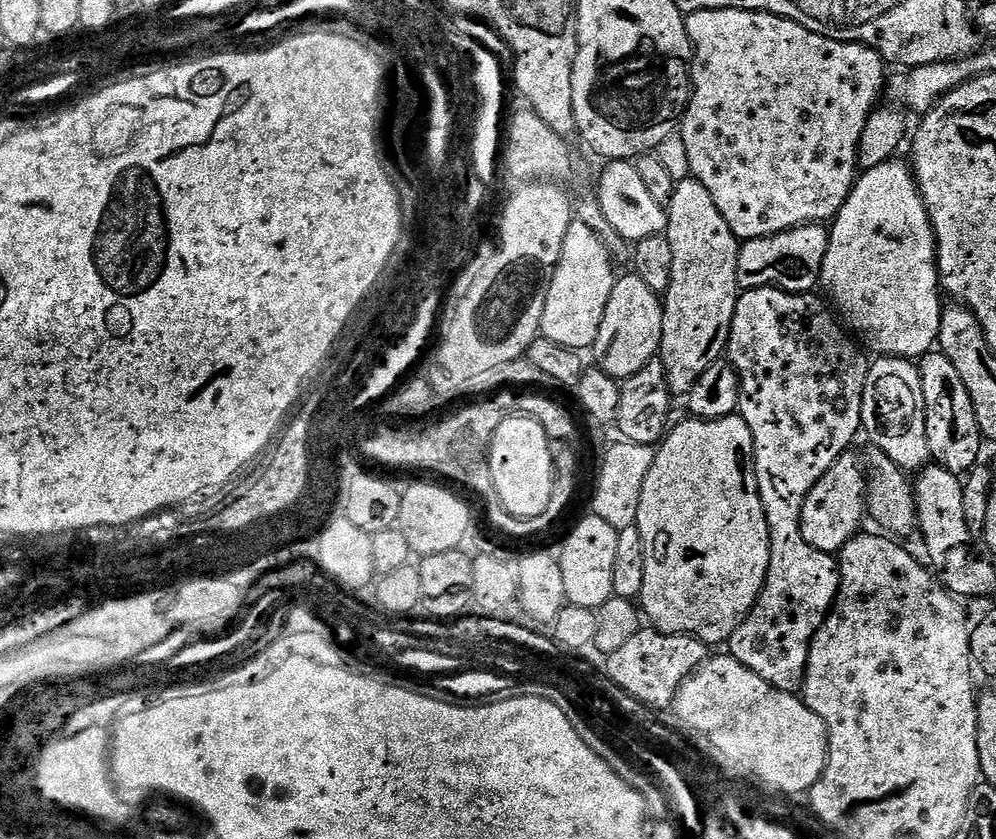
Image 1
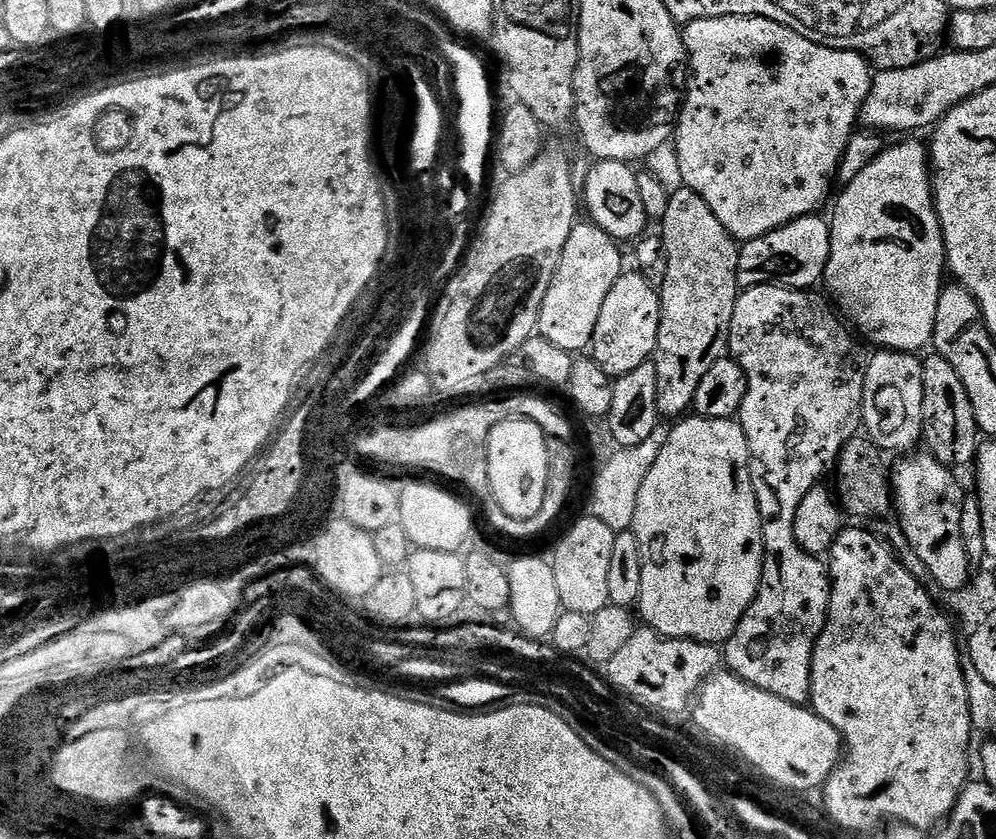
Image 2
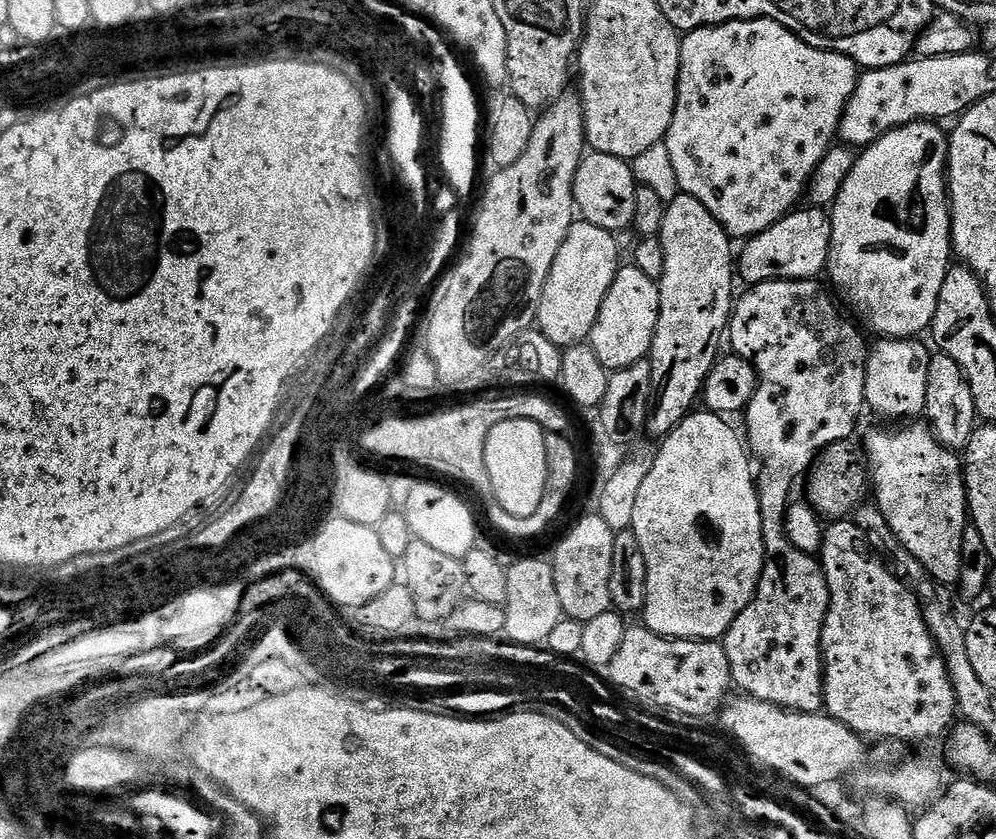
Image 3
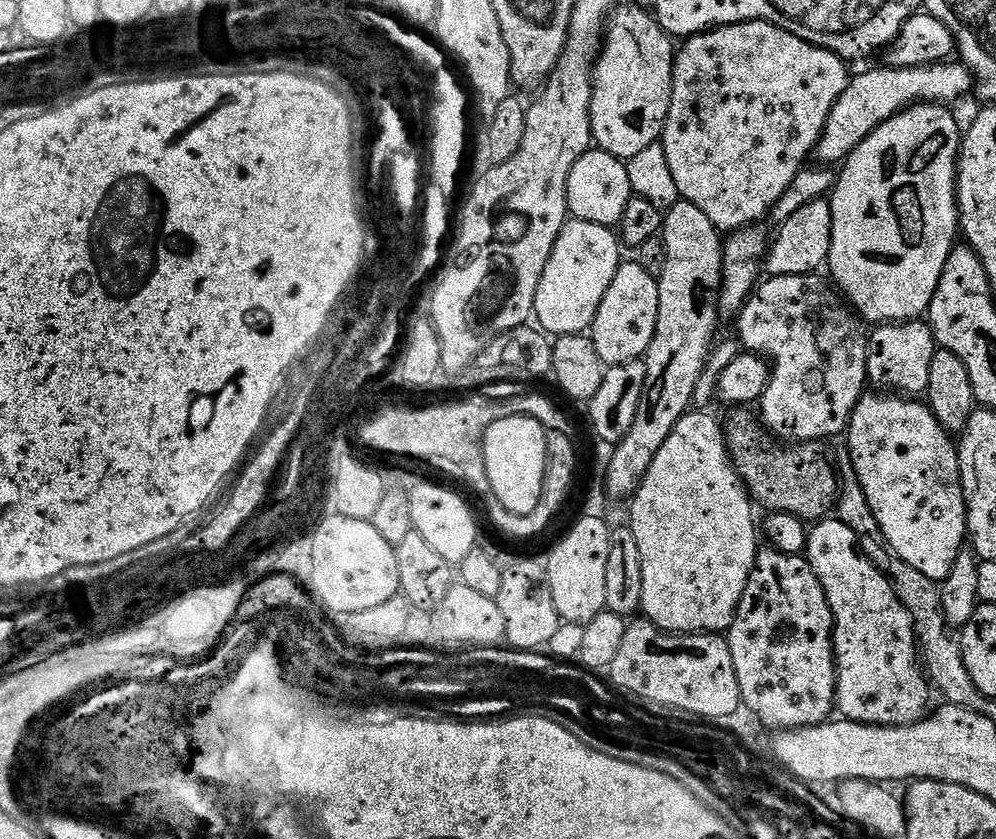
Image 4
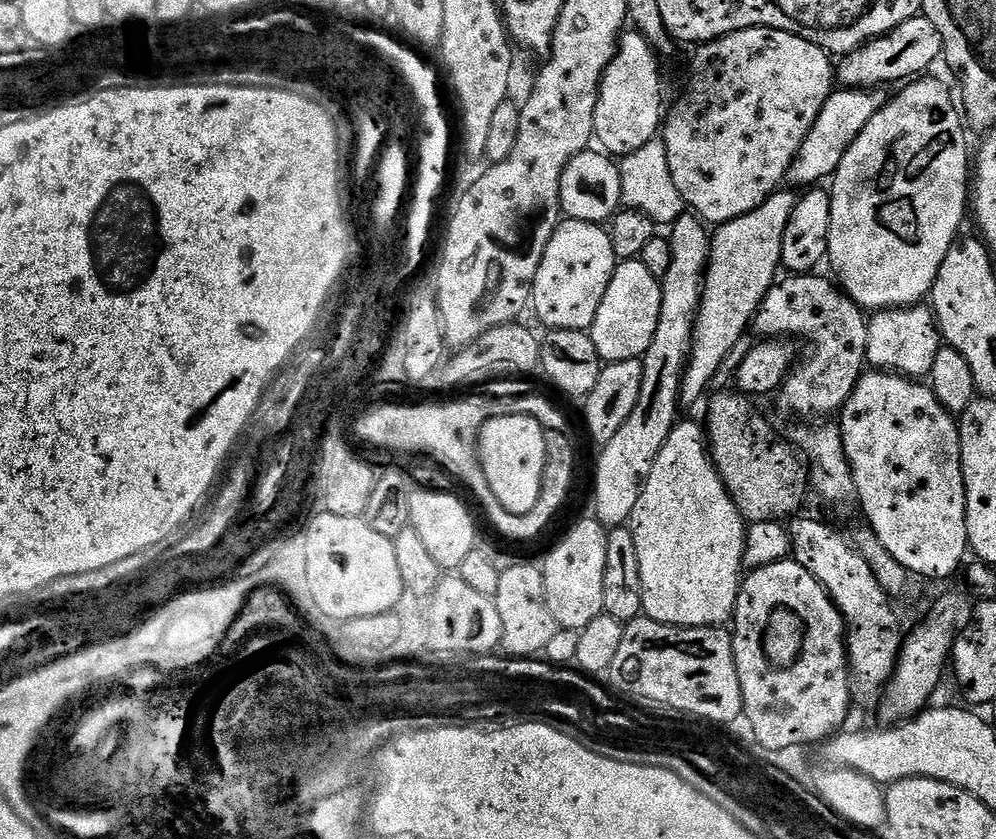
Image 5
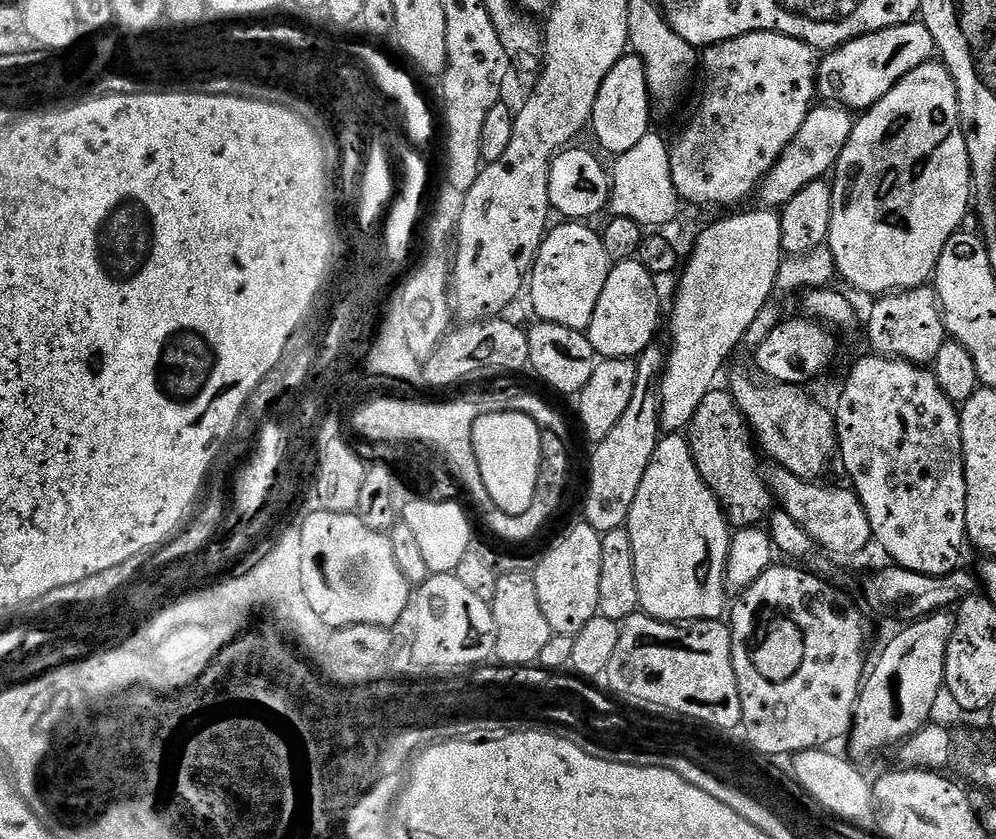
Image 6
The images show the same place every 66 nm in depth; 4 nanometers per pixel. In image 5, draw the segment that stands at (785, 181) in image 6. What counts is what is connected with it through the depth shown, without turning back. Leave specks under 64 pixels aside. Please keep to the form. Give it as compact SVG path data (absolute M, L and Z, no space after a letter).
M846 87L833 91L832 95L826 98L826 106L822 106L814 126L810 126L810 134L806 134L806 142L802 142L790 166L787 183L816 186L835 176L846 150L850 150L858 134L862 134L866 122L870 122L870 118L874 118L874 114L878 114L878 110L884 107L886 96L882 93L880 90Z

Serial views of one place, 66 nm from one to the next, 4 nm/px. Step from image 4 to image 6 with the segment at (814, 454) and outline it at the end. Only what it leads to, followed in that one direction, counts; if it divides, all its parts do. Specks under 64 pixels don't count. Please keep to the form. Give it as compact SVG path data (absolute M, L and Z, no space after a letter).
M717 386L706 394L706 398L702 398L702 406L694 410L694 418L686 429L686 439L694 462L698 466L698 474L702 474L706 486L710 486L710 490L718 498L729 525L736 530L763 525L773 511L774 497L762 468L760 472L761 457L758 455L758 448L754 443L753 432L748 427L747 418L743 416L742 410L735 404L728 390Z

